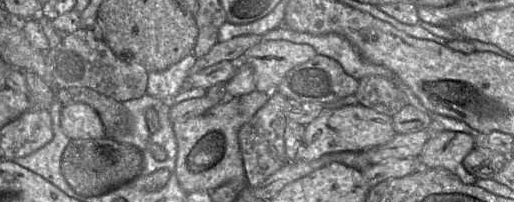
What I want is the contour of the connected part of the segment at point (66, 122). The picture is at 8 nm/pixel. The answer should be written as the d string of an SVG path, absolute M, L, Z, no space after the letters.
M74 103L63 107L61 126L70 140L106 137L106 130L99 114L84 103Z

